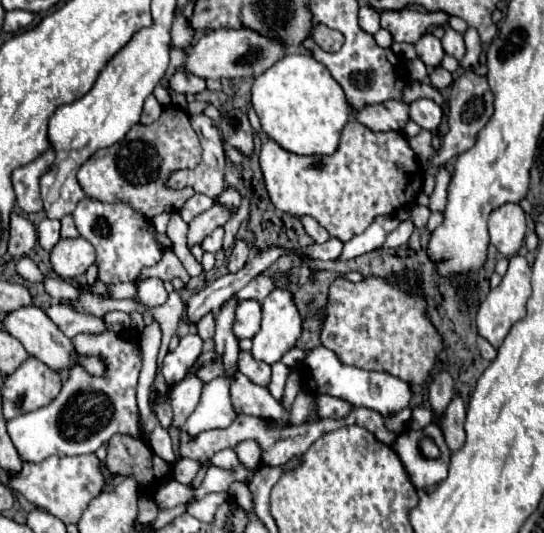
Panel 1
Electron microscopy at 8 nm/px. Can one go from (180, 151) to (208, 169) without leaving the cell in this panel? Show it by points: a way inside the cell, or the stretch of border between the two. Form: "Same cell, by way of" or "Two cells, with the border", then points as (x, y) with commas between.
Two cells, with the border (192, 126), (203, 149), (200, 164), (192, 170), (175, 170), (170, 173), (169, 177)

